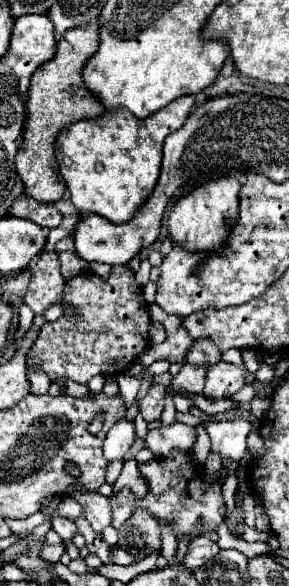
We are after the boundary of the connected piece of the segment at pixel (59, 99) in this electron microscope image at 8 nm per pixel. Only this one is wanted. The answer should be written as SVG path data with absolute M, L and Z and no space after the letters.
M88 22L84 26L66 30L66 34L62 34L62 38L56 44L56 56L50 62L38 66L38 70L32 76L30 96L26 102L26 130L22 136L20 150L16 154L16 170L26 186L26 194L38 202L52 204L62 198L66 188L66 182L58 172L54 154L58 132L70 126L72 122L96 118L104 112L100 100L84 86L82 80L82 70L88 58L92 58L92 54L98 50L98 46L100 38L96 22Z

